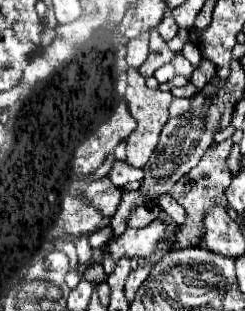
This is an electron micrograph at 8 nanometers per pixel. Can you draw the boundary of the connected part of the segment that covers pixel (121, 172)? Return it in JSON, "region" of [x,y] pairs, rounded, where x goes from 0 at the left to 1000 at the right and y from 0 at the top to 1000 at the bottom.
{"region":[[[478,514],[469,534],[461,534],[461,547],[445,553],[445,572],[478,598],[510,598],[510,592],[527,592],[543,579],[584,579],[584,547],[559,547],[559,540],[543,540],[543,534]]]}

